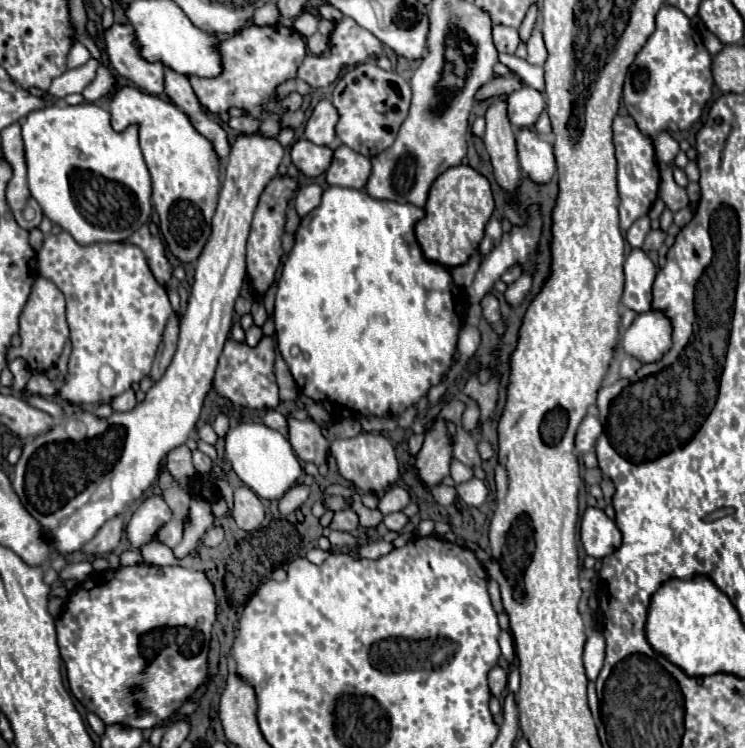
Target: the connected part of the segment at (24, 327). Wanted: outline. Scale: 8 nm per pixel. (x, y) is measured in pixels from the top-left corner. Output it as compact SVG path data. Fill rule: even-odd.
M37 276L31 296L27 300L27 306L23 308L21 314L21 346L19 348L11 348L7 354L7 360L13 358L25 358L31 372L47 372L55 366L55 362L59 360L63 346L69 338L69 328L67 328L67 320L65 320L65 298L59 292L59 288L53 288L53 284L49 280L45 280L43 276Z

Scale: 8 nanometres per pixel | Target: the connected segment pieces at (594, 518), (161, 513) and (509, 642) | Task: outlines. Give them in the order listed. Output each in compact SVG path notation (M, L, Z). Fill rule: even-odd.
M587 508L579 530L583 548L593 558L605 558L621 546L621 532L617 524L599 508Z
M151 496L131 516L127 524L127 536L135 548L141 548L143 544L151 542L157 530L169 520L171 520L171 510L165 504L165 500L159 496Z
M501 634L501 638L499 638L499 646L501 646L501 654L503 654L505 660L511 664L513 658L515 658L515 646L511 634Z

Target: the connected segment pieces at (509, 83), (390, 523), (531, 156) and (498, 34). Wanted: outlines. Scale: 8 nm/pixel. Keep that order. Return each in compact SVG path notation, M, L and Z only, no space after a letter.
M495 76L487 86L479 88L479 94L475 94L477 102L497 98L499 94L511 94L513 90L521 88L521 80L517 76Z
M393 512L393 514L383 516L383 524L385 524L389 530L399 532L399 530L407 524L407 516L405 516L403 512Z
M519 128L517 132L517 152L523 172L535 184L549 184L555 174L553 146L537 136L535 130Z
M493 26L493 42L495 48L499 52L507 52L507 54L515 54L517 46L519 46L519 34L515 28L509 26Z

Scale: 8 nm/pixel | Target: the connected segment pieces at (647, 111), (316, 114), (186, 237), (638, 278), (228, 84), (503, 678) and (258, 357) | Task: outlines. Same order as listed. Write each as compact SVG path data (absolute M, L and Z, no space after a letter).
M663 4L655 16L655 32L639 50L627 72L623 86L625 108L639 130L647 138L655 138L659 132L689 130L703 114L711 96L711 54L703 46L699 32L691 26L691 20L681 10L675 10L675 6Z
M321 100L315 108L311 118L305 124L305 138L319 146L331 146L335 142L335 124L339 114L329 100Z
M121 86L111 98L111 124L117 132L121 132L121 120L139 124L139 142L153 180L151 200L159 214L159 232L167 250L181 264L195 264L211 234L211 218L221 186L221 162L211 140L199 134L189 116L175 104L135 86Z
M633 248L625 260L625 292L621 302L635 312L647 312L651 308L655 274L657 268L651 258L641 248Z
M247 26L235 36L219 42L219 54L223 62L223 74L219 78L189 78L199 102L213 114L225 116L229 108L245 108L253 118L265 118L265 106L273 90L295 78L297 68L301 66L307 46L305 38L285 26Z
M495 666L489 672L489 690L491 690L493 696L499 698L505 688L507 688L507 672L501 666Z
M263 336L257 346L247 346L247 342L235 342L229 338L225 342L223 354L217 364L217 394L231 400L235 406L249 410L269 410L279 406L279 388L275 382L275 340L273 336Z

